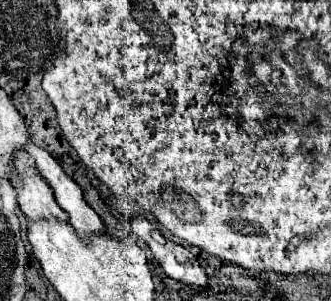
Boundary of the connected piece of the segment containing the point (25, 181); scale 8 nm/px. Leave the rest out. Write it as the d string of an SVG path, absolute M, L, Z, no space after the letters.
M20 151L16 153L16 175L20 177L18 185L18 205L26 213L28 219L58 219L68 221L68 215L54 199L52 187L40 177L40 171L36 169L36 163L28 153Z

